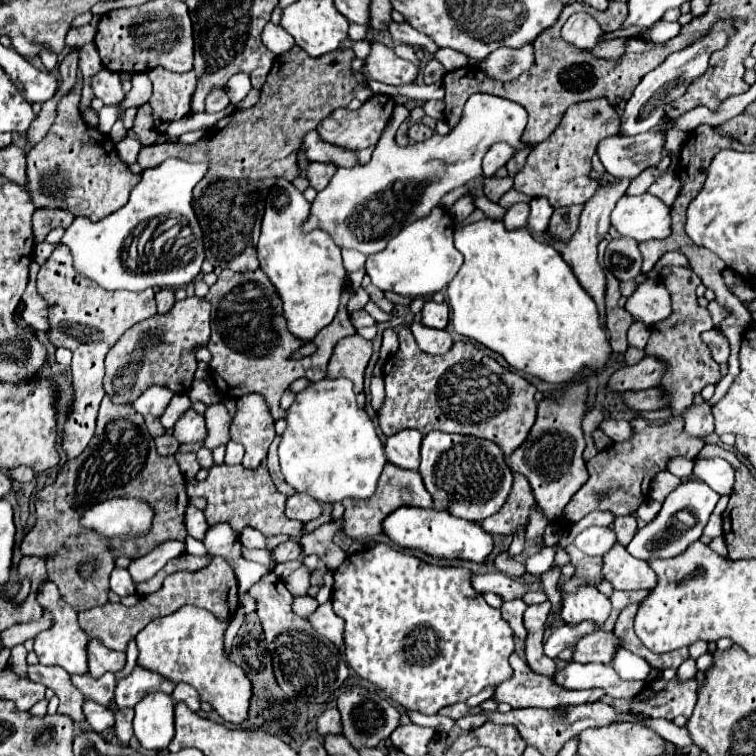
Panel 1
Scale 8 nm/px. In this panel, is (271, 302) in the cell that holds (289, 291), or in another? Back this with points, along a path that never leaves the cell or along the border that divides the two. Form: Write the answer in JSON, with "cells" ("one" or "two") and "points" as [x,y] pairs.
{"cells":"two","points":[[259,269],[262,269],[268,275],[272,284],[276,287],[280,298],[283,300],[284,314],[286,315],[290,332],[307,343]]}

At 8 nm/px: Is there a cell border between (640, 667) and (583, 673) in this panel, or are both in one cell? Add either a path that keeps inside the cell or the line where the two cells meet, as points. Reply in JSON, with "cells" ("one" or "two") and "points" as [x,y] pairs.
{"cells":"two","points":[[611,665],[612,668],[621,677],[623,677],[624,680],[646,682]]}

